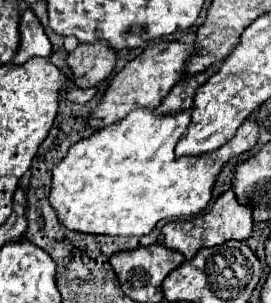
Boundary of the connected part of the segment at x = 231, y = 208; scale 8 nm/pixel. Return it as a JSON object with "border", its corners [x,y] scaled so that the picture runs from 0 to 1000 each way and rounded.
{"border":[[[841,624],[834,637],[819,637],[790,683],[760,703],[760,710],[731,710],[716,723],[694,723],[694,729],[627,729],[598,749],[598,782],[605,782],[605,809],[620,822],[642,822],[642,828],[664,828],[686,855],[708,855],[731,822],[753,822],[753,815],[790,815],[790,809],[812,809],[841,789],[908,789],[930,762],[930,703],[923,703],[923,683],[915,677],[886,677],[863,630]]]}

